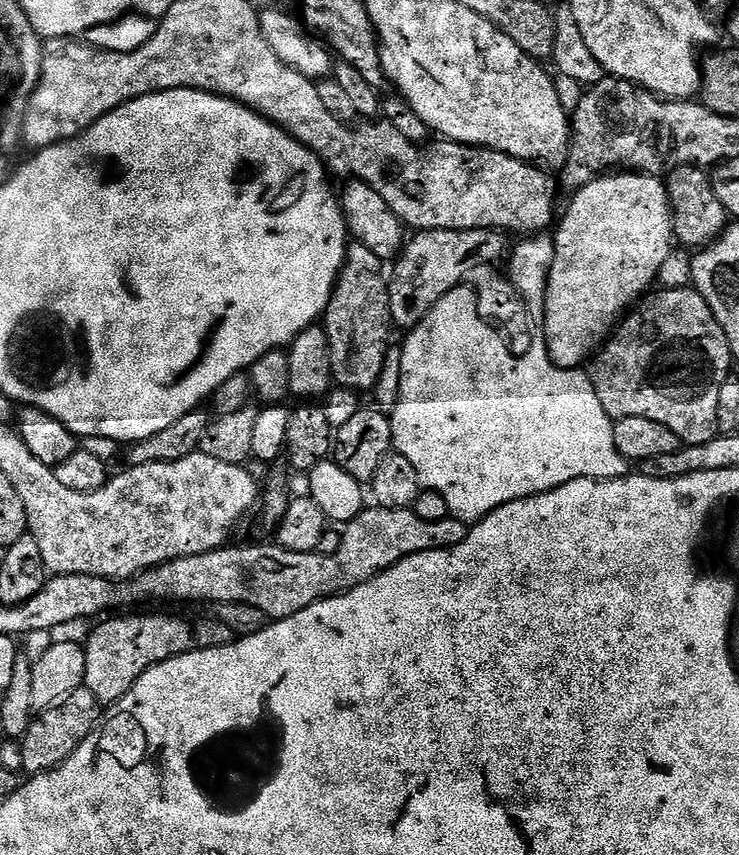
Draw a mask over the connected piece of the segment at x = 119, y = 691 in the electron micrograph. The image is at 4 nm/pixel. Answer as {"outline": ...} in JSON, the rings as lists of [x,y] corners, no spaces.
{"outline":[[[119,616],[100,622],[105,624],[98,625],[88,644],[83,645],[86,654],[84,687],[104,706],[111,706],[121,700],[136,685],[138,678],[146,674],[146,670],[193,651],[195,644],[192,643],[196,640],[191,626],[176,616]]]}

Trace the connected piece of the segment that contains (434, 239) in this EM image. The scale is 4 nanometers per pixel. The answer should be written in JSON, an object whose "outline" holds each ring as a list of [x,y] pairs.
{"outline":[[[420,230],[415,233],[416,236],[405,243],[398,259],[395,261],[396,269],[391,269],[390,279],[388,281],[388,293],[390,294],[390,314],[392,315],[392,323],[397,329],[411,330],[417,328],[426,318],[426,314],[430,314],[430,310],[434,310],[434,306],[438,306],[438,302],[446,294],[450,294],[450,290],[461,287],[466,281],[468,269],[473,268],[470,262],[475,262],[477,266],[483,264],[491,264],[499,261],[500,257],[509,251],[510,244],[507,244],[505,233],[492,232],[486,230],[430,230],[429,232]]]}

